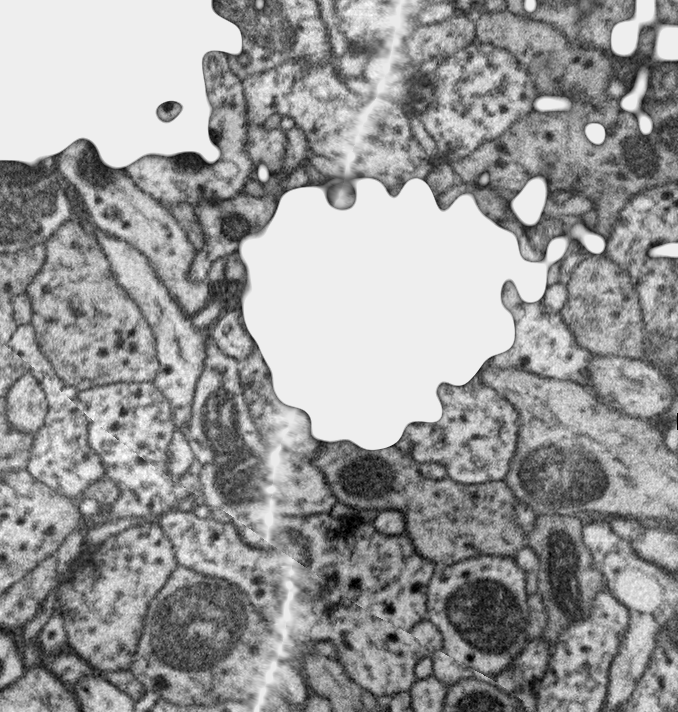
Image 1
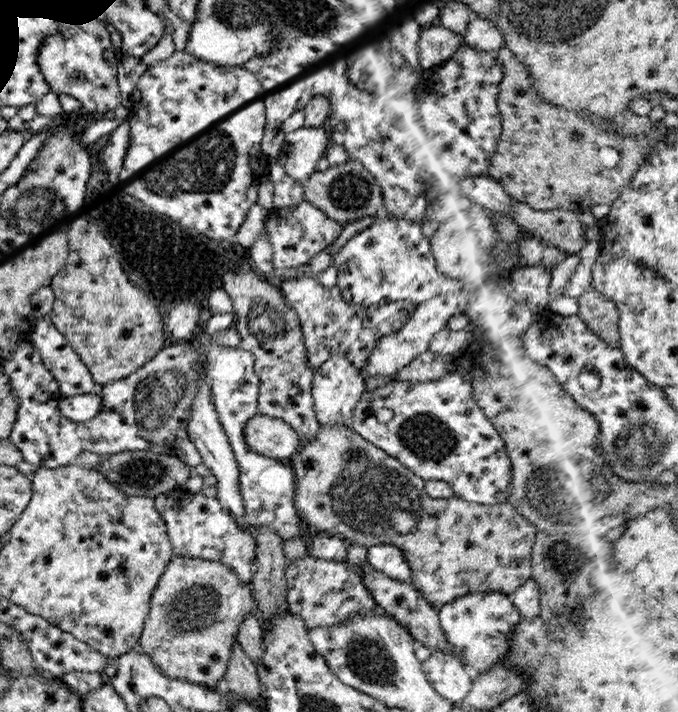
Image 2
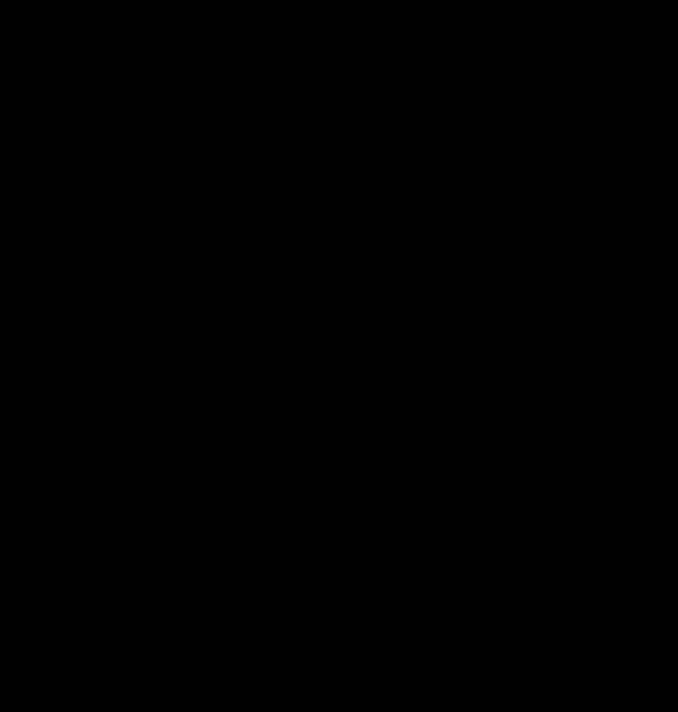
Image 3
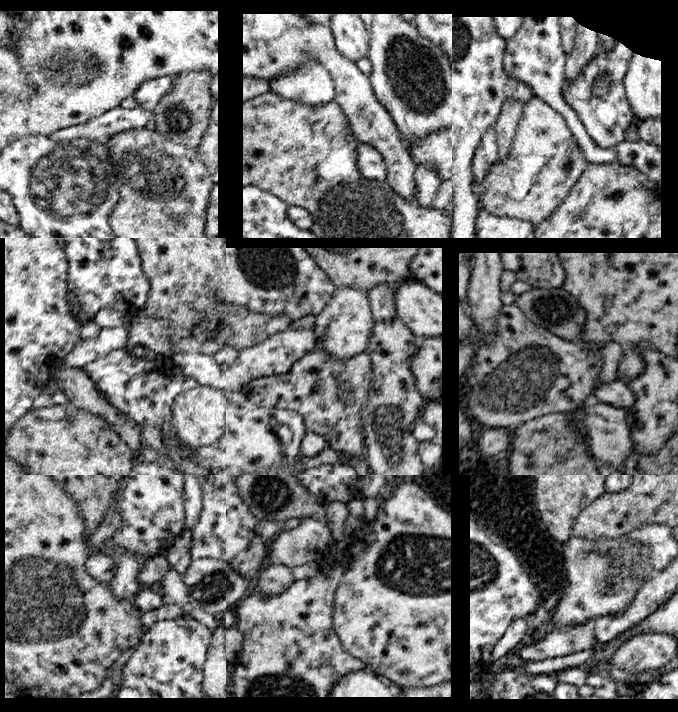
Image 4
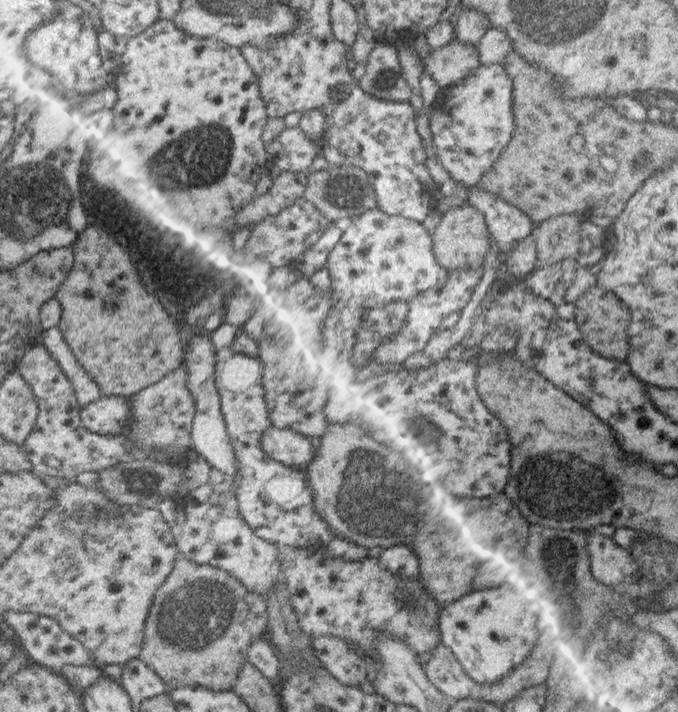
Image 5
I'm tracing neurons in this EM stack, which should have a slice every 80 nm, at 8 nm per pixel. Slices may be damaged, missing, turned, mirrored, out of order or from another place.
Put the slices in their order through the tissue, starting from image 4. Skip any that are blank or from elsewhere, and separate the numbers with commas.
4, 2, 5, 1

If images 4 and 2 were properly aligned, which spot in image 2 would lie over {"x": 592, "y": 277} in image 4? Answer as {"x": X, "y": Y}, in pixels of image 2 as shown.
{"x": 129, "y": 518}

